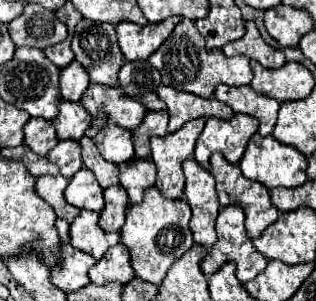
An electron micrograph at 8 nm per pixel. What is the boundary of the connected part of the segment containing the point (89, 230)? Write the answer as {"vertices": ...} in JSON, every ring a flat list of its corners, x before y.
{"vertices":[[81,211,81,215,71,223,69,237,75,249,85,251,95,259,101,259,109,247,119,243,119,233,105,233,97,225,97,221,99,221,99,213]]}

